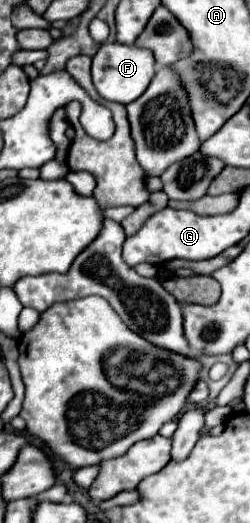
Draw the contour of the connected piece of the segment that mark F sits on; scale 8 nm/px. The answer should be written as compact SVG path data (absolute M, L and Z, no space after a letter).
M104 42L98 54L92 58L92 80L98 94L106 100L128 104L144 94L150 80L154 78L154 56L150 50L142 50L138 46L126 46L120 42Z

